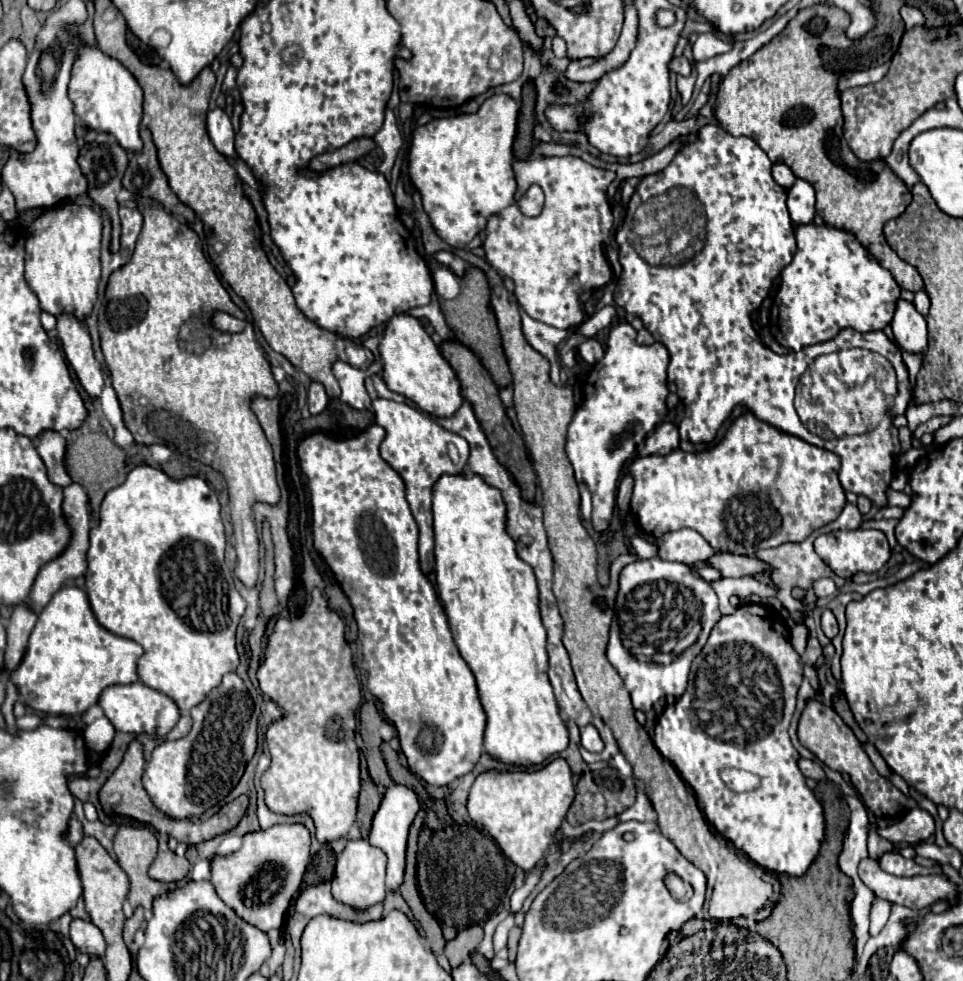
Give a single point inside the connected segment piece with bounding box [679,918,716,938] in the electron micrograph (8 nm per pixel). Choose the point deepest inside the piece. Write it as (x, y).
(695, 925)

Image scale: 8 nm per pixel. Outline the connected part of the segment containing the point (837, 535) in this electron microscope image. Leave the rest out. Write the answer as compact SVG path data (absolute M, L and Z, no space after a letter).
M834 530L830 534L822 534L814 540L814 550L816 554L830 566L830 570L844 578L850 580L856 572L876 572L880 570L888 558L890 558L890 546L880 530Z

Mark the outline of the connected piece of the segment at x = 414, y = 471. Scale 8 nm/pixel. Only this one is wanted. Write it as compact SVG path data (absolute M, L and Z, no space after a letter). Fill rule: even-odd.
M378 398L372 402L376 412L376 424L386 430L386 438L380 446L382 458L404 478L406 482L406 496L410 510L420 528L420 566L424 574L434 570L434 530L432 530L432 488L442 474L464 474L470 448L468 442L454 434L440 424L436 424L428 414L420 412L410 404L400 404L394 400ZM448 444L454 444L458 450L458 460L454 462L448 454Z

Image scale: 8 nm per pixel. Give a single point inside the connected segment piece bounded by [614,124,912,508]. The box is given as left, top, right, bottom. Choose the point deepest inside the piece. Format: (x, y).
(702, 312)

